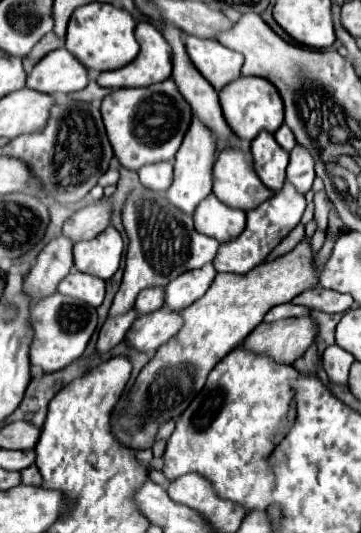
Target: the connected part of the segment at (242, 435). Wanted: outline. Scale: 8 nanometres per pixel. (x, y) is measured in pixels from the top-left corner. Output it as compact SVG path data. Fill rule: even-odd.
M242 346L234 348L222 362L216 364L202 392L176 420L176 428L166 442L162 468L164 476L172 482L174 478L180 478L188 472L196 472L212 484L212 490L218 498L240 504L246 510L246 514L264 512L272 504L272 490L276 486L276 478L266 460L268 454L288 432L288 414L294 400L292 382L296 378L298 370L294 366L274 364L266 356L244 352Z

